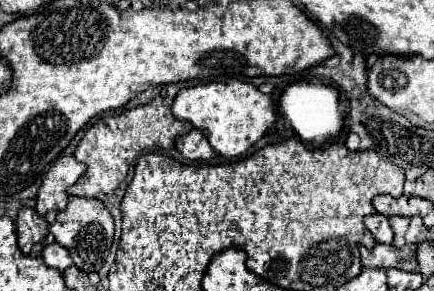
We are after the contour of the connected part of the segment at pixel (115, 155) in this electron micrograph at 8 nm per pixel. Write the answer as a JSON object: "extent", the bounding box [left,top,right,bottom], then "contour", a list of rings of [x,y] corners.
{"extent":[67,97,191,199],"contour":[[[155,97],[147,105],[127,109],[117,115],[99,117],[95,123],[89,125],[85,137],[73,153],[79,161],[87,165],[87,171],[79,177],[75,185],[71,185],[71,189],[67,189],[67,193],[87,199],[103,199],[105,195],[113,193],[127,177],[129,165],[135,161],[135,157],[151,149],[171,149],[175,145],[175,139],[189,133],[189,129],[191,127],[185,121],[179,121],[171,115],[171,109],[163,103],[161,97]]]}

